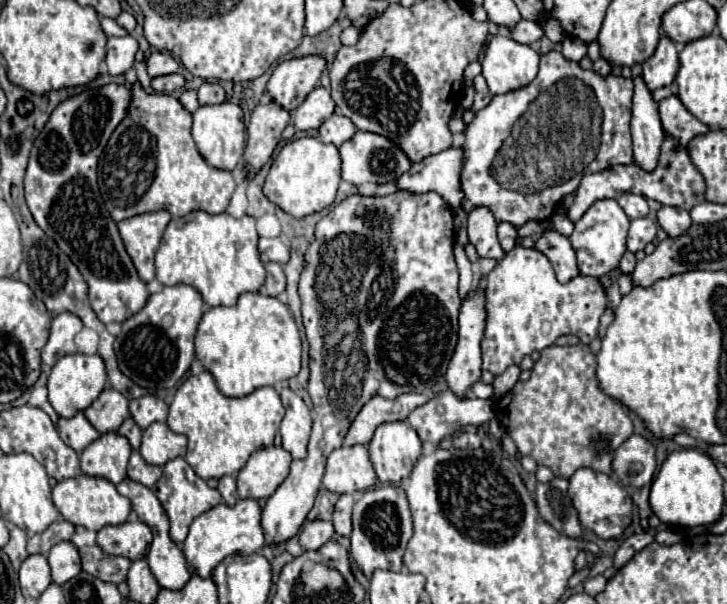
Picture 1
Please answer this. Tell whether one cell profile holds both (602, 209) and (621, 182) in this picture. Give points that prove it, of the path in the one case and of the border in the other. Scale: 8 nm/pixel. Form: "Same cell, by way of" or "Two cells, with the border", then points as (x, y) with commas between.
Two cells, with the border (574, 223), (577, 223), (583, 217), (583, 214), (585, 214), (585, 212), (587, 212), (587, 210), (595, 202), (597, 202), (597, 200), (616, 199)

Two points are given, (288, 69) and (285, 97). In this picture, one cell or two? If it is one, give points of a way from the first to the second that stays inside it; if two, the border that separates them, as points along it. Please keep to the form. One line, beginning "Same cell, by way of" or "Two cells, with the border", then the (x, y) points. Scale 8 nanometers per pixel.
Same cell, by way of (290, 80)

